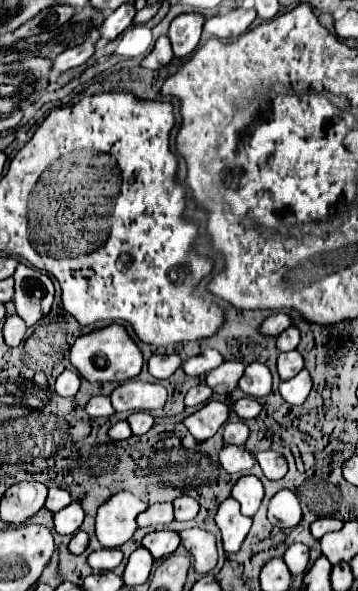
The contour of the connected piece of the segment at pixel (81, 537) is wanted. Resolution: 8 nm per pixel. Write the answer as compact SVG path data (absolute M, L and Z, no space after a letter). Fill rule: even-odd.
M76 531L68 543L68 549L70 549L70 553L78 555L86 549L86 545L88 545L88 535L84 531Z

